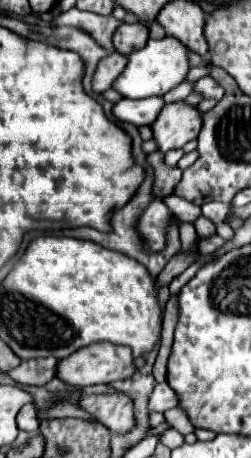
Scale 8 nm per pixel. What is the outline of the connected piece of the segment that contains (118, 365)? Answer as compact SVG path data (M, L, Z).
M95 343L71 353L57 365L57 377L69 385L85 387L129 379L137 371L131 349L113 343Z

